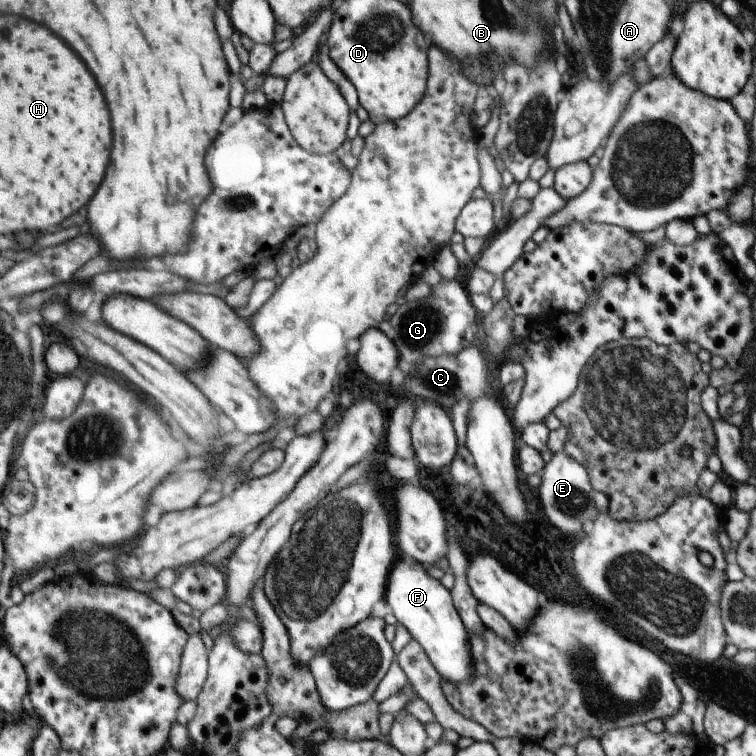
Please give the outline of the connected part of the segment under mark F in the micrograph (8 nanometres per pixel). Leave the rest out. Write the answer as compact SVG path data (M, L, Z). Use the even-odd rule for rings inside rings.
M410 559L401 560L399 564L395 562L387 583L385 602L391 608L395 620L410 634L410 638L423 647L440 677L449 683L460 683L471 678L473 668L469 633L454 602L451 602L449 592L435 578L425 574L423 566Z

